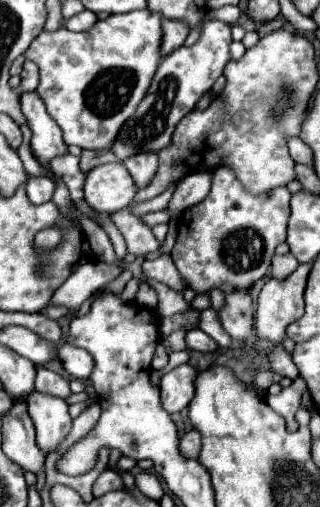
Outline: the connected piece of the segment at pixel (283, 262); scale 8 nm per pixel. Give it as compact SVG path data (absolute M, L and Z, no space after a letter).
M289 252L283 256L273 256L273 264L271 264L271 278L275 280L285 280L291 272L295 272L299 266L297 258Z

